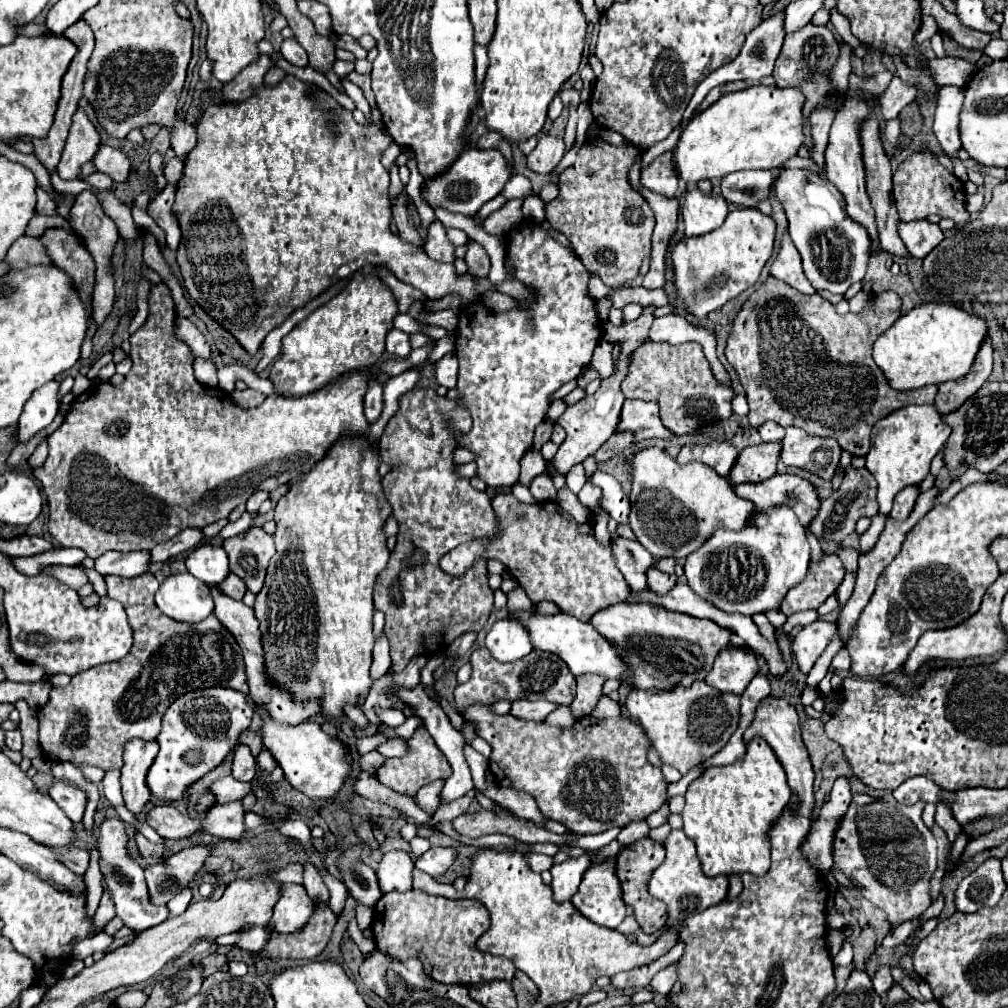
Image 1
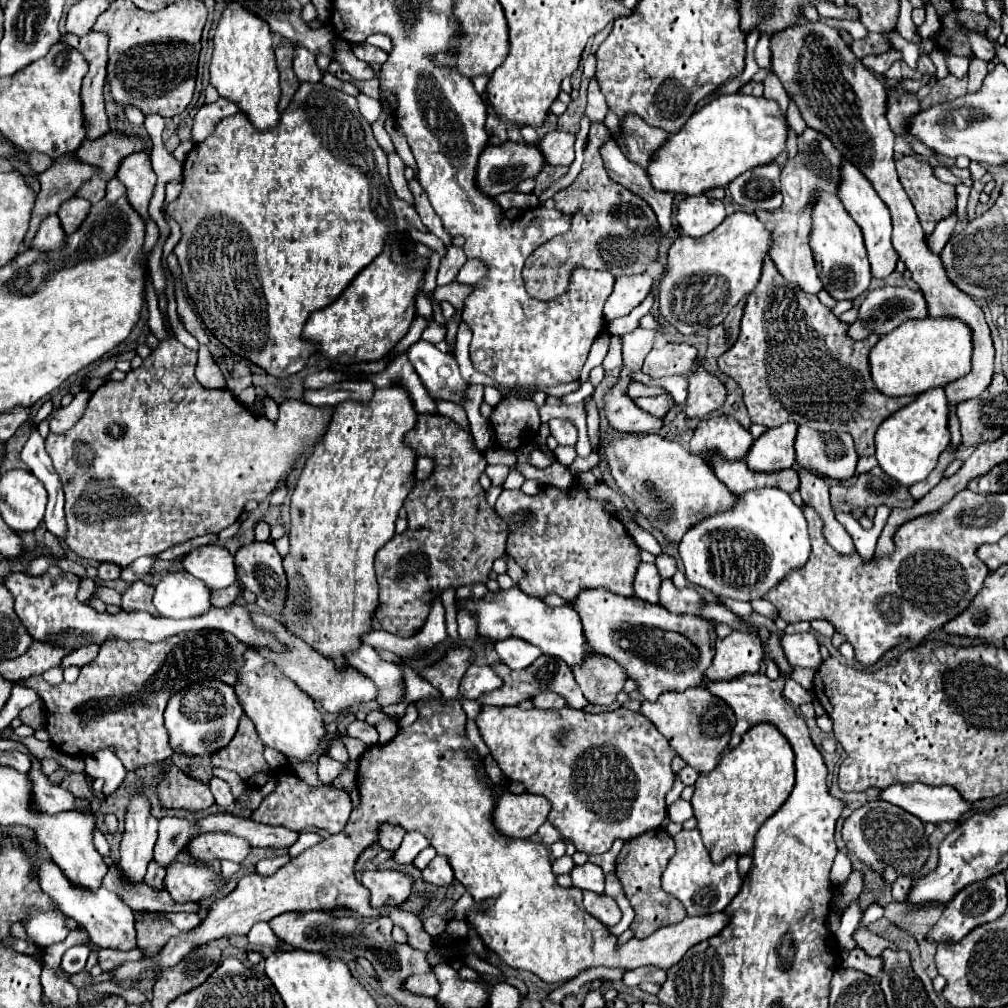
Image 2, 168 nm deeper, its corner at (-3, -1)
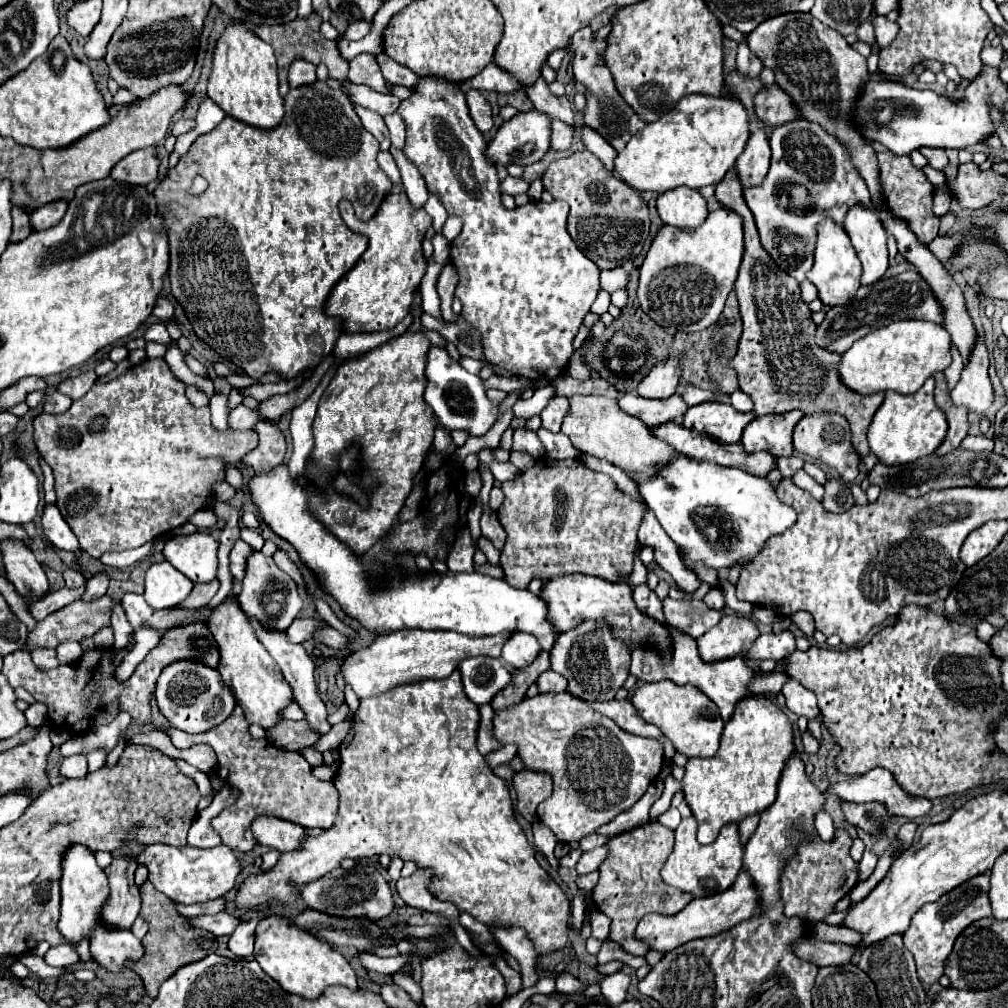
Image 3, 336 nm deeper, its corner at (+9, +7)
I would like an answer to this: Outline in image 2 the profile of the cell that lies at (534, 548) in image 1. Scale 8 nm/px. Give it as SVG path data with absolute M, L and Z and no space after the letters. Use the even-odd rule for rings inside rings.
M577 479L571 489L545 485L537 495L503 489L495 511L509 525L507 555L511 555L525 573L519 581L523 593L539 599L549 593L557 593L567 603L571 603L581 589L605 587L619 595L633 595L641 549L619 517L607 511L603 501L589 499ZM519 511L529 513L523 523L513 521Z

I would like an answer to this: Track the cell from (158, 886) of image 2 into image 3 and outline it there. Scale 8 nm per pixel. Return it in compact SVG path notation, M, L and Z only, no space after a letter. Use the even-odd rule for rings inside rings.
M145 881L139 887L139 893L141 893L139 917L143 917L149 923L149 931L143 937L143 949L145 949L143 957L137 961L127 961L127 967L133 969L143 979L143 985L147 987L147 995L151 999L155 999L157 989L165 979L169 979L179 967L183 967L187 963L195 963L195 961L205 959L207 955L215 953L217 941L215 941L215 935L191 927L187 923L187 919L175 911L175 903L171 899L167 899L167 895L155 891L155 887L151 887L149 881Z

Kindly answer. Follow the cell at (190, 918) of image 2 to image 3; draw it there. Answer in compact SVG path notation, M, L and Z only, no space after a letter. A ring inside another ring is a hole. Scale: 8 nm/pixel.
M217 913L217 915L199 915L199 917L187 917L187 921L193 925L193 927L199 927L203 931L209 931L217 937L221 935L231 935L237 927L237 917L233 913Z

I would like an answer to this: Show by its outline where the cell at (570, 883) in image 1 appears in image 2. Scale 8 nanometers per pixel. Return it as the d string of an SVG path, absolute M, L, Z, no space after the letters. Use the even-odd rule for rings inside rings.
M587 861L585 865L579 865L571 871L571 879L573 879L573 885L581 891L605 894L604 873L599 865L593 865L593 863Z

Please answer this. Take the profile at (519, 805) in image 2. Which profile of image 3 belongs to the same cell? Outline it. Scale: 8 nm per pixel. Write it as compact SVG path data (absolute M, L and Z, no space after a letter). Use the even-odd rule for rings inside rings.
M519 771L513 775L513 787L519 799L519 813L529 821L535 823L535 809L541 801L545 801L551 791L551 779L543 773L535 771Z

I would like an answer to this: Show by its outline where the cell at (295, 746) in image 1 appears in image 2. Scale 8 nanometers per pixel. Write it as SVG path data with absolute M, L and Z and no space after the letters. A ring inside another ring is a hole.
M247 649L245 663L235 683L235 695L245 715L255 723L255 729L265 745L293 759L307 759L317 751L325 735L323 717L317 711L313 699L305 695L287 675L283 675L271 659L265 659L257 651Z

